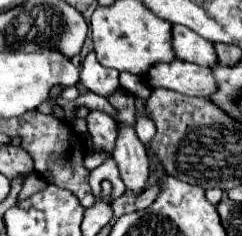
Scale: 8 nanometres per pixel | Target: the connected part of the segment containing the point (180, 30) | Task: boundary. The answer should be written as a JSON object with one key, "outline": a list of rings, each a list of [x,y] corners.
{"outline":[[[172,26],[172,50],[176,58],[200,66],[214,66],[218,62],[212,42],[200,38],[196,32],[188,30],[186,26]]]}

